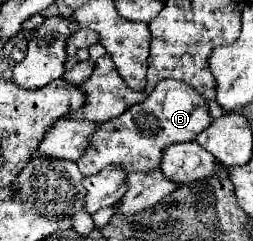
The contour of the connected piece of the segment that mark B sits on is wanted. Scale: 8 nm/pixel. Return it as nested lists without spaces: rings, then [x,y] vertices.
[[[160,80],[144,102],[128,108],[124,114],[120,114],[120,118],[98,124],[96,132],[90,136],[84,156],[76,160],[76,164],[84,176],[92,176],[106,166],[122,168],[126,174],[150,174],[160,168],[162,154],[168,146],[196,140],[196,136],[206,130],[210,122],[212,118],[208,114],[206,100],[196,90],[180,80]]]

